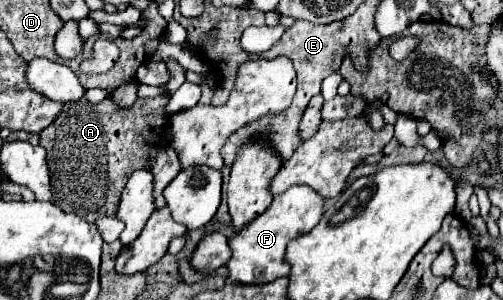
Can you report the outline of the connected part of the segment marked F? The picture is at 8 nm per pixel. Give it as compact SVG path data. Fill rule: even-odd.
M295 185L285 193L277 195L269 209L251 221L245 229L235 233L229 239L233 257L227 263L231 283L269 283L279 277L285 277L291 271L291 265L285 259L287 243L299 235L309 233L323 215L325 199L307 185Z

